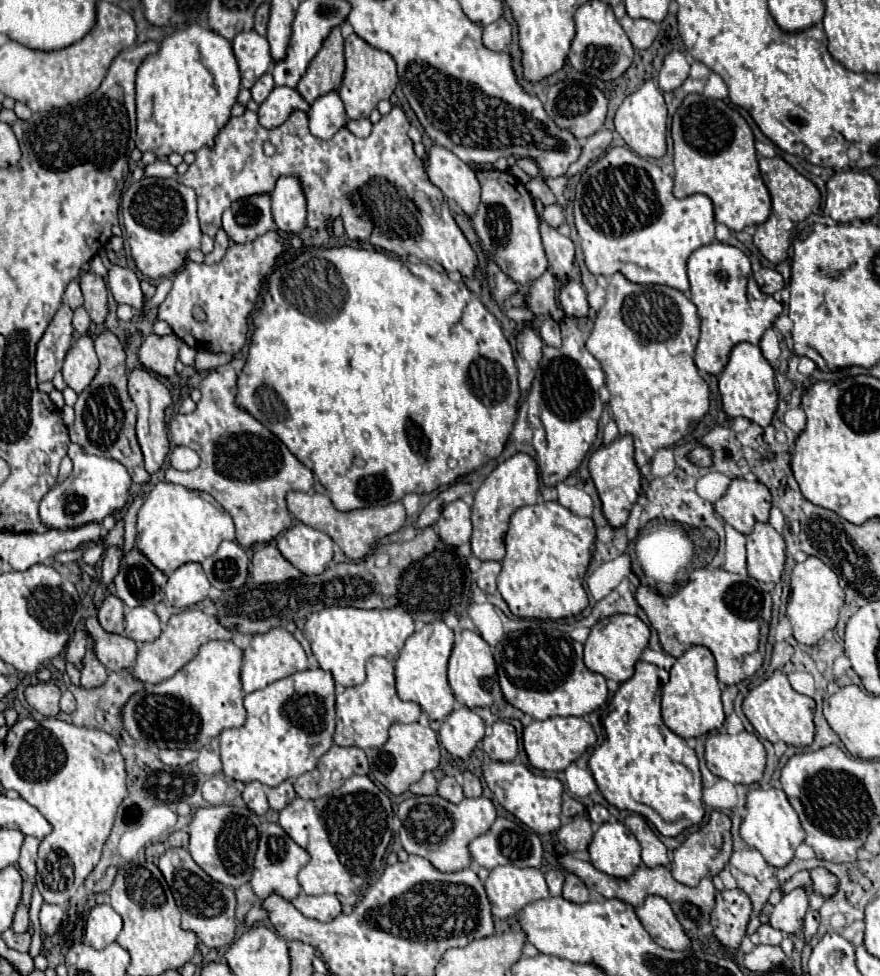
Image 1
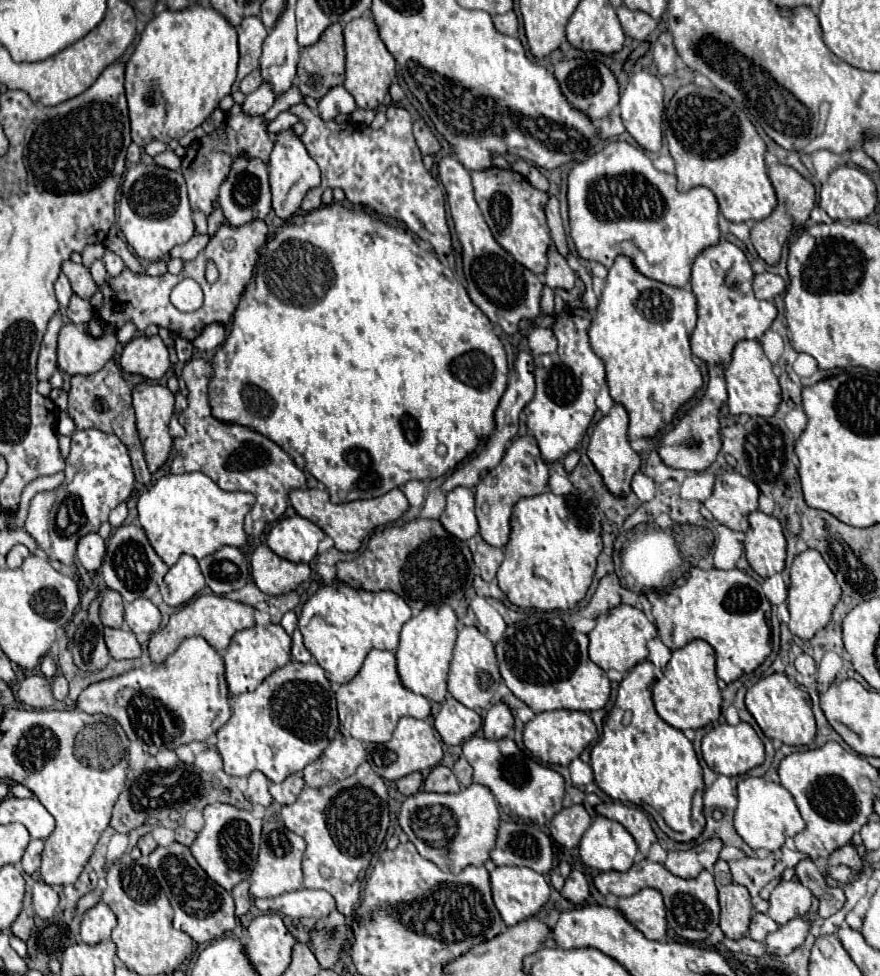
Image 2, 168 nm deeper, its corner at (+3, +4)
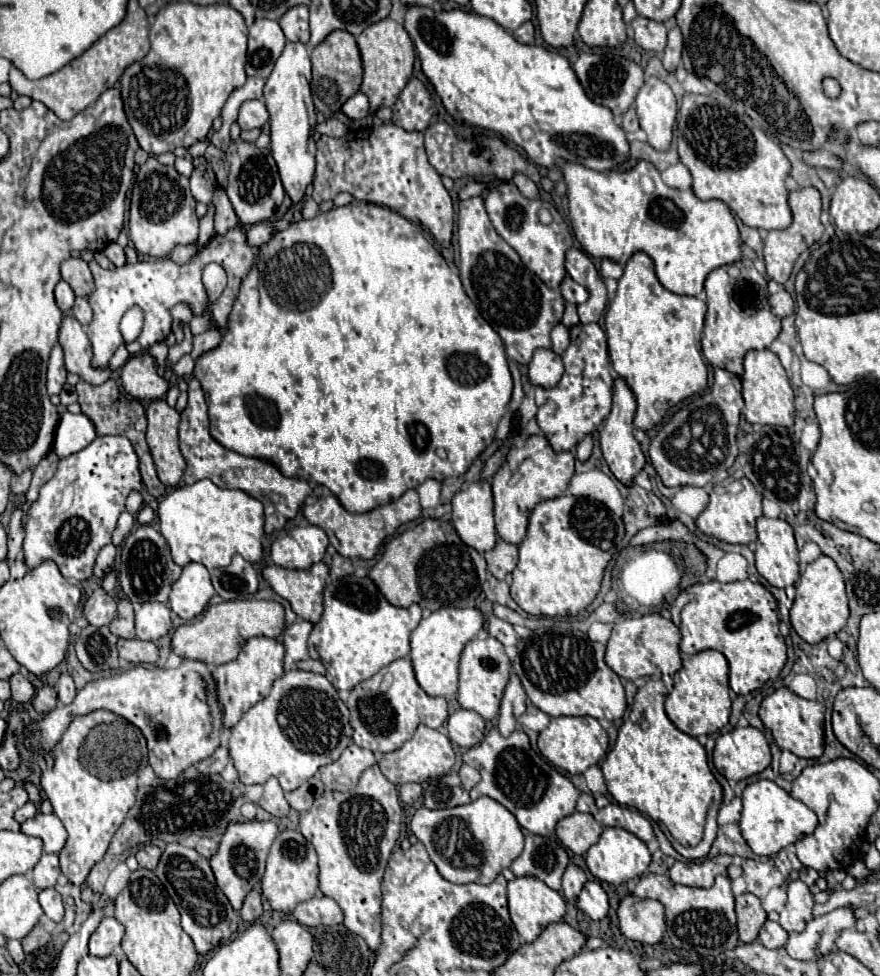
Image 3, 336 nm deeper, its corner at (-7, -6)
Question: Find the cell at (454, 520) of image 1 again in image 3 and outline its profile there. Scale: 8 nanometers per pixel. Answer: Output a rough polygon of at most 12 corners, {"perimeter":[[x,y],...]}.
{"perimeter":[[475,482],[453,496],[451,524],[479,554],[495,546],[493,494]]}

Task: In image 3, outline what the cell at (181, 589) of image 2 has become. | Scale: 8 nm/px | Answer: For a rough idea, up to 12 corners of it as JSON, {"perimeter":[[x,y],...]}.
{"perimeter":[[183,568],[169,604],[183,620],[205,610],[215,590],[207,568]]}

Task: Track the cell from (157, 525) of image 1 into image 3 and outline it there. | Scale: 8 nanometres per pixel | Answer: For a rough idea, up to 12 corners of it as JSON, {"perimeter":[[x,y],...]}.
{"perimeter":[[211,480],[159,500],[177,566],[259,562],[263,506]]}

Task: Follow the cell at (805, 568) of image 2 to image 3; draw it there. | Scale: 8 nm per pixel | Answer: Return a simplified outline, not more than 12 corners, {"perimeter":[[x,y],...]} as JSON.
{"perimeter":[[829,556],[807,564],[791,626],[817,644],[845,626],[843,574]]}

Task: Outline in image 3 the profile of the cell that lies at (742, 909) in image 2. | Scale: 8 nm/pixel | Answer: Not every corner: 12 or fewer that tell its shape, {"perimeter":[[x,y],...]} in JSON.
{"perimeter":[[753,894],[735,898],[743,944],[757,940],[767,914]]}

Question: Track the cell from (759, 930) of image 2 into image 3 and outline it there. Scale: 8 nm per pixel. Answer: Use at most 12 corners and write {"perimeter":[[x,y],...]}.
{"perimeter":[[767,920],[759,932],[765,948],[781,948],[787,932]]}

